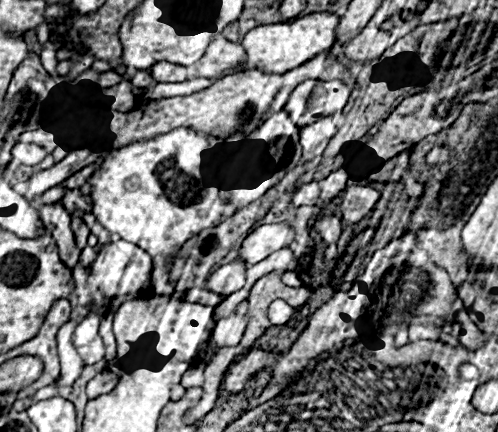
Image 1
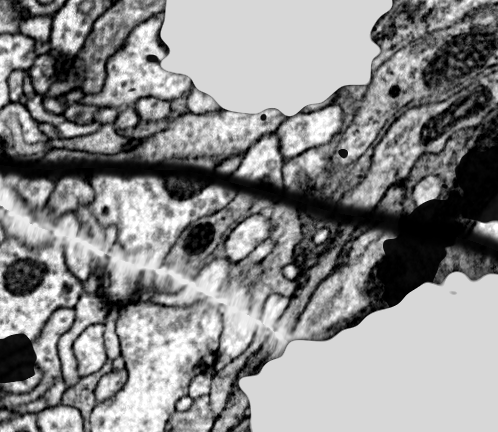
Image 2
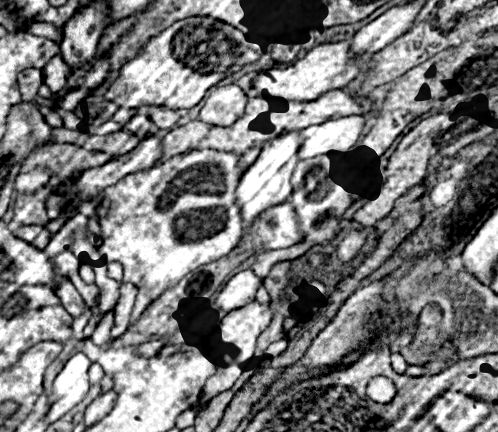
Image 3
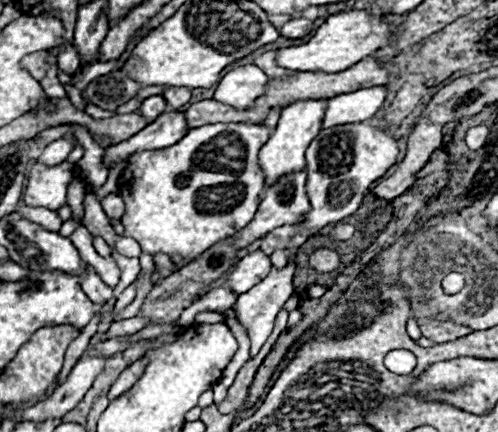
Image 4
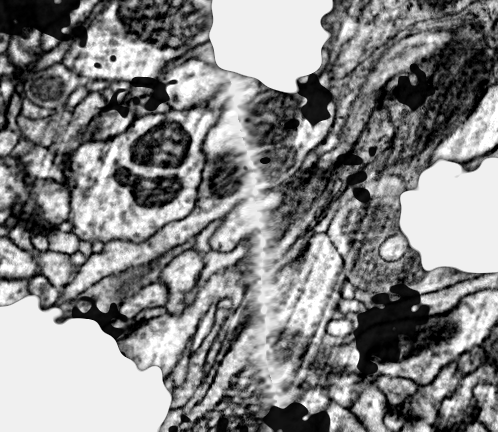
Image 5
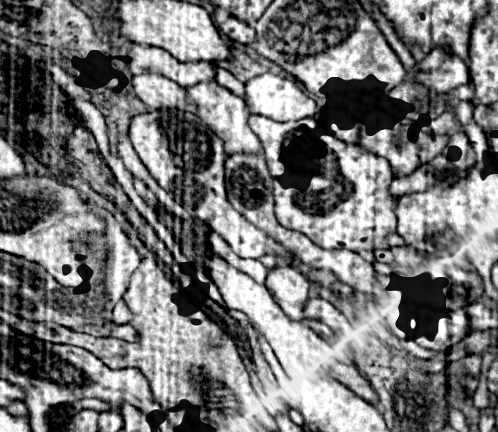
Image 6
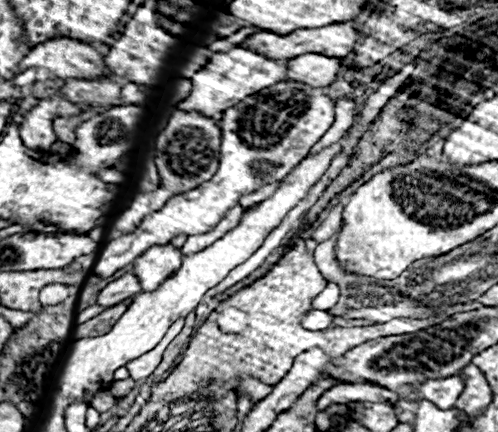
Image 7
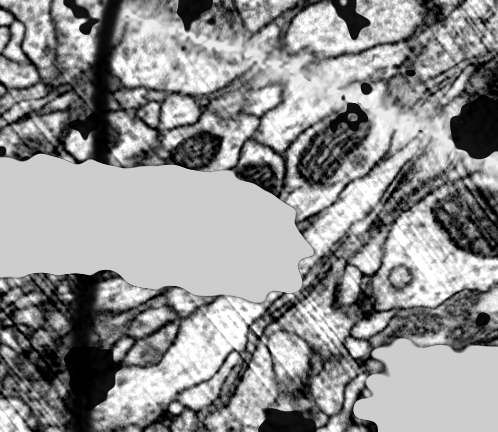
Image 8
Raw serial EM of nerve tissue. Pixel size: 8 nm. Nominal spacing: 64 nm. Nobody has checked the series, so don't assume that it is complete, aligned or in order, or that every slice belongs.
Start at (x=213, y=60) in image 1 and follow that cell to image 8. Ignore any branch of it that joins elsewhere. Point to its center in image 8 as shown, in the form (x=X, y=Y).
(x=244, y=101)

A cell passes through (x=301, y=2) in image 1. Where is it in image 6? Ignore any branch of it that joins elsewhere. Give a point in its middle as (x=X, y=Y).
(x=236, y=30)

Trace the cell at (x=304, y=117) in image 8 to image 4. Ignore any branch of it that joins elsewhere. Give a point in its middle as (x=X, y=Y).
(x=285, y=153)

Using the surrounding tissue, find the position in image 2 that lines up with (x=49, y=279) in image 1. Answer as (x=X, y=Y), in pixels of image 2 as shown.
(x=55, y=286)

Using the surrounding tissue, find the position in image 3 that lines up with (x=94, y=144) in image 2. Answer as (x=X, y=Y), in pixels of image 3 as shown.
(x=106, y=140)

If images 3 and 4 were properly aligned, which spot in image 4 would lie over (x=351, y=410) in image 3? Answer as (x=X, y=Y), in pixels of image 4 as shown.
(x=372, y=382)

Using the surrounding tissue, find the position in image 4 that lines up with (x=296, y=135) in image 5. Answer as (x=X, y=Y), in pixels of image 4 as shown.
(x=360, y=168)

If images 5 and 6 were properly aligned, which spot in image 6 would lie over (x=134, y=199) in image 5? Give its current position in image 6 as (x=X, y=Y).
(x=334, y=211)

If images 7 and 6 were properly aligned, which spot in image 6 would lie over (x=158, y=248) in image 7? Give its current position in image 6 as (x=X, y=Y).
(x=291, y=276)

